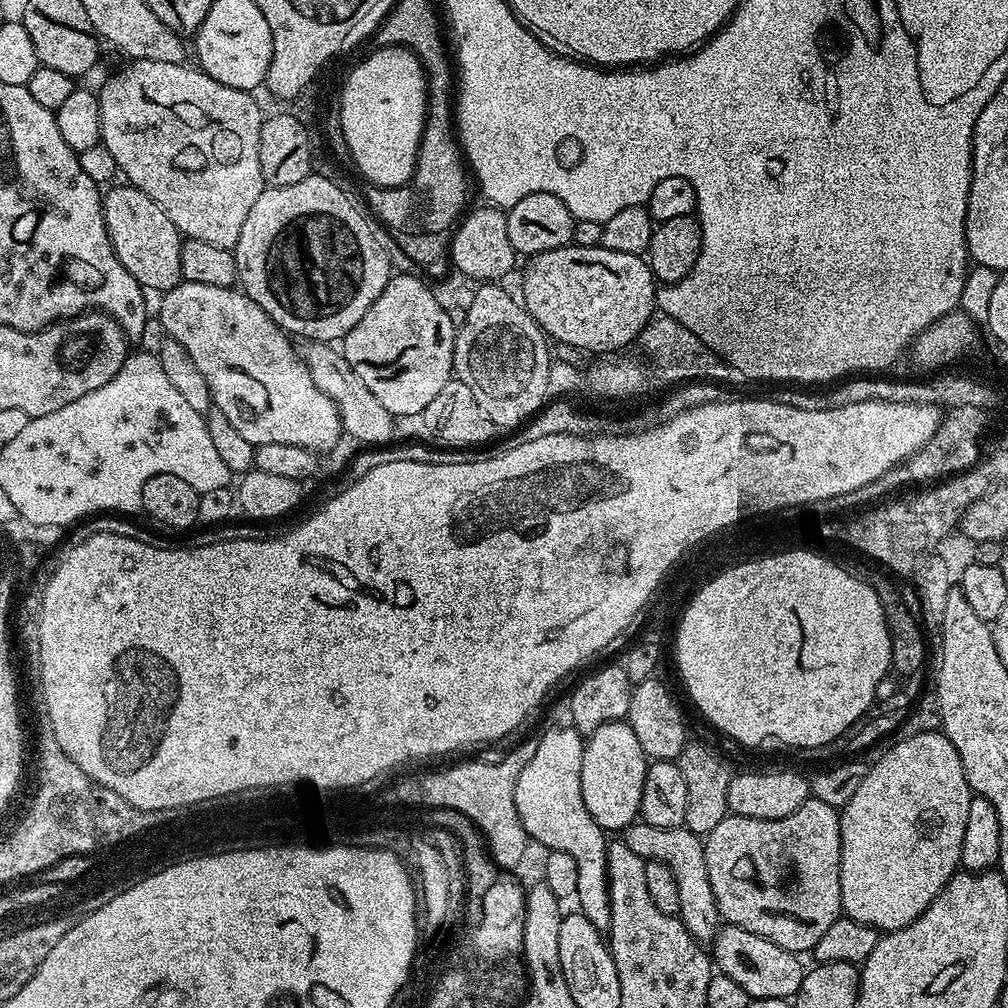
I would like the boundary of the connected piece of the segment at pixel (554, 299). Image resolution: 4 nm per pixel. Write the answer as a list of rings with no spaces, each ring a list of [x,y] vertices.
[[[569,246],[567,248],[559,248],[558,250],[546,250],[542,254],[531,257],[527,261],[528,269],[524,272],[524,296],[522,295],[522,303],[524,309],[536,319],[536,324],[544,331],[545,337],[551,338],[558,343],[565,343],[566,346],[580,347],[586,354],[592,352],[604,352],[600,354],[616,354],[619,348],[624,348],[628,343],[635,341],[639,337],[640,332],[648,324],[648,321],[654,316],[656,308],[656,290],[657,281],[654,279],[652,272],[648,269],[648,261],[644,256],[635,256],[634,254],[618,254],[618,250],[610,250],[606,247],[598,248],[577,248]]]

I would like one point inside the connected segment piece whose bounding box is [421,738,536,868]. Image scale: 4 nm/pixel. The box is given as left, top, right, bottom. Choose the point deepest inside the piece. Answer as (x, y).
(484, 793)

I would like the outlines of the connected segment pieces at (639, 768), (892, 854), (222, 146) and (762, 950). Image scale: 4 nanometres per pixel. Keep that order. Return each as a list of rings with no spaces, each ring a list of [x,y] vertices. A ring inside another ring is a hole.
[[[624,720],[598,726],[584,741],[582,754],[582,802],[590,810],[590,818],[598,822],[605,833],[619,833],[640,816],[642,786],[650,761],[634,730]]]
[[[943,731],[897,739],[896,745],[869,767],[862,786],[840,812],[840,907],[843,915],[877,932],[897,932],[921,916],[960,868],[962,834],[974,795],[962,770],[962,758]]]
[[[138,60],[127,66],[98,88],[100,138],[114,157],[117,169],[127,183],[166,210],[166,218],[174,222],[181,237],[235,249],[242,222],[246,222],[250,206],[266,187],[262,162],[258,162],[258,138],[266,116],[260,113],[255,95],[222,86],[199,67],[188,68],[187,63]]]
[[[725,923],[717,932],[715,940],[710,944],[710,955],[718,969],[719,975],[734,978],[742,990],[746,990],[749,998],[782,998],[795,997],[802,986],[805,965],[800,965],[801,957],[788,952],[782,946],[774,946],[766,938],[758,934],[750,934],[750,930],[742,930],[742,926]]]

